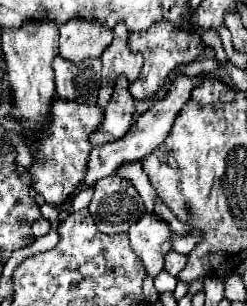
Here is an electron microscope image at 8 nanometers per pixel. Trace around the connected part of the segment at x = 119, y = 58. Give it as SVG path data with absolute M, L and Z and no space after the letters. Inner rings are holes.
M118 23L112 31L114 31L114 39L100 57L102 59L102 85L100 85L98 101L96 101L96 105L100 109L104 109L108 105L118 75L125 75L132 83L142 69L142 55L132 53L126 45L126 41L128 41L126 25Z

